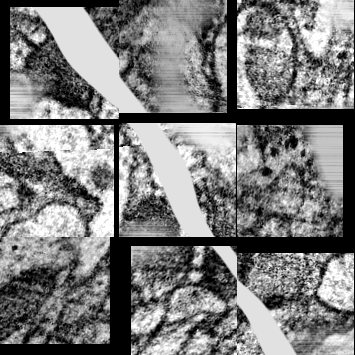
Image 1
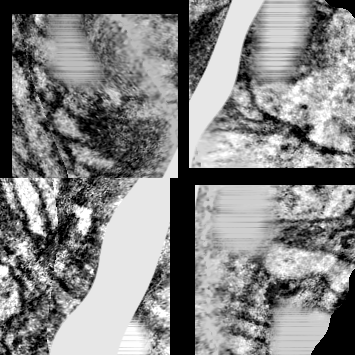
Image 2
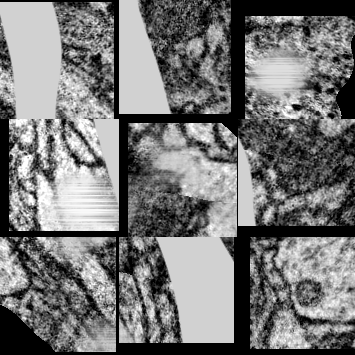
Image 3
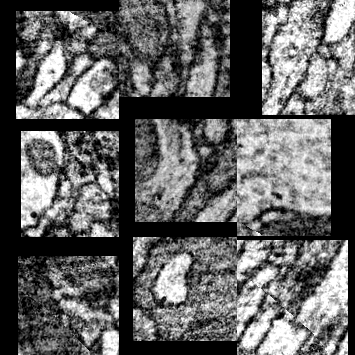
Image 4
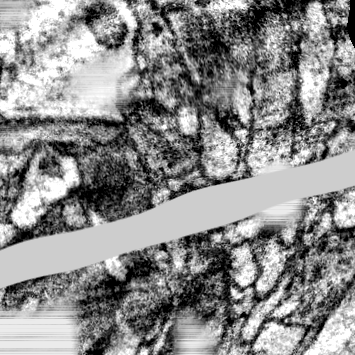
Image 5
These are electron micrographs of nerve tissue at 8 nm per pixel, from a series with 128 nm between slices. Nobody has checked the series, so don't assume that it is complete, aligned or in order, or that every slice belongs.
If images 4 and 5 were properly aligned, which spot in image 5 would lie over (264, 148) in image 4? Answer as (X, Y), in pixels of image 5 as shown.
(24, 54)

